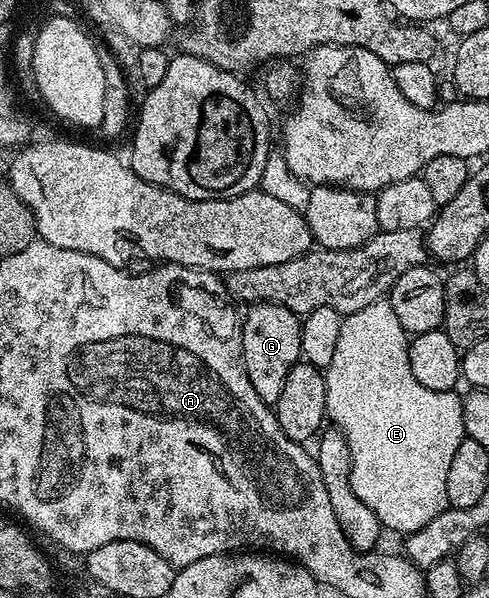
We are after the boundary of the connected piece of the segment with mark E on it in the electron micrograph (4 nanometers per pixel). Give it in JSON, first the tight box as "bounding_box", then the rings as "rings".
{"bounding_box":[324,299,465,535],"rings":[[[381,299],[370,303],[368,307],[362,307],[362,311],[354,311],[347,314],[342,320],[342,331],[338,335],[338,347],[334,347],[334,359],[330,359],[330,367],[324,373],[326,383],[326,414],[327,420],[335,428],[346,435],[346,443],[350,447],[350,487],[366,507],[370,507],[378,515],[385,530],[393,529],[399,535],[407,535],[426,527],[434,515],[438,515],[443,509],[449,508],[446,495],[446,474],[450,472],[450,462],[454,459],[454,451],[458,451],[458,443],[465,439],[464,431],[464,403],[461,394],[456,391],[430,391],[430,387],[422,387],[418,379],[414,379],[414,371],[410,371],[410,359],[408,358],[408,343],[410,337],[404,328],[398,323],[398,315],[394,315],[394,307],[387,299]]]}

